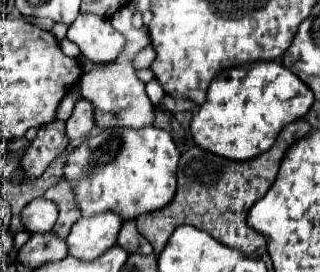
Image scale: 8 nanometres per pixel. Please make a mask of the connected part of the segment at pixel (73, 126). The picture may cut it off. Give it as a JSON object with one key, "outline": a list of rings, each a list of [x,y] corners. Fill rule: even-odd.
{"outline":[[[79,100],[73,108],[71,118],[67,120],[67,136],[73,138],[85,138],[93,128],[93,106],[87,100]]]}

